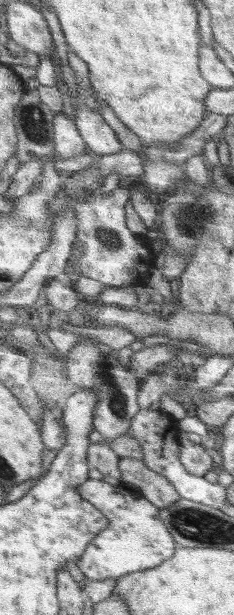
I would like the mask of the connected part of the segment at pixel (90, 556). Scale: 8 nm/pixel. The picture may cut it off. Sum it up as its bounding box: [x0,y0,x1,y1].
[77,478,178,580]

